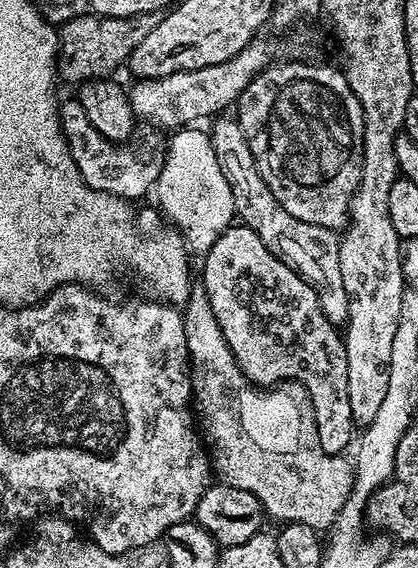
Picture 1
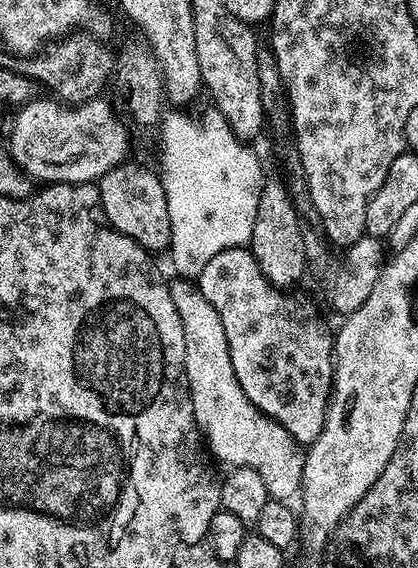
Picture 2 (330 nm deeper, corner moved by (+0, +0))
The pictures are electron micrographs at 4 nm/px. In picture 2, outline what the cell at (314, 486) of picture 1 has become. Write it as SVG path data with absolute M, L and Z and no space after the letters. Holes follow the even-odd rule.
M176 276L169 281L168 289L182 322L188 389L192 391L196 424L206 437L209 453L221 465L228 464L229 469L258 470L271 499L291 501L300 490L305 449L278 421L271 420L246 398L230 362L230 346L226 342L226 330L222 330L222 318L218 318L218 310L210 306L206 294L202 294L199 283Z

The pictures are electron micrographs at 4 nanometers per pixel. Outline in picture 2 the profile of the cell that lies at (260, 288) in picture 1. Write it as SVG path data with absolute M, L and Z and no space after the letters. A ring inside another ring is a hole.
M247 247L214 254L214 258L206 262L198 283L210 306L218 310L218 318L222 318L222 330L226 330L226 342L230 346L230 362L246 398L250 398L250 402L254 402L254 406L258 406L258 410L271 420L278 421L296 439L297 444L312 445L318 434L322 434L322 426L326 422L334 363L334 332L320 317L315 302L275 288L262 274Z

